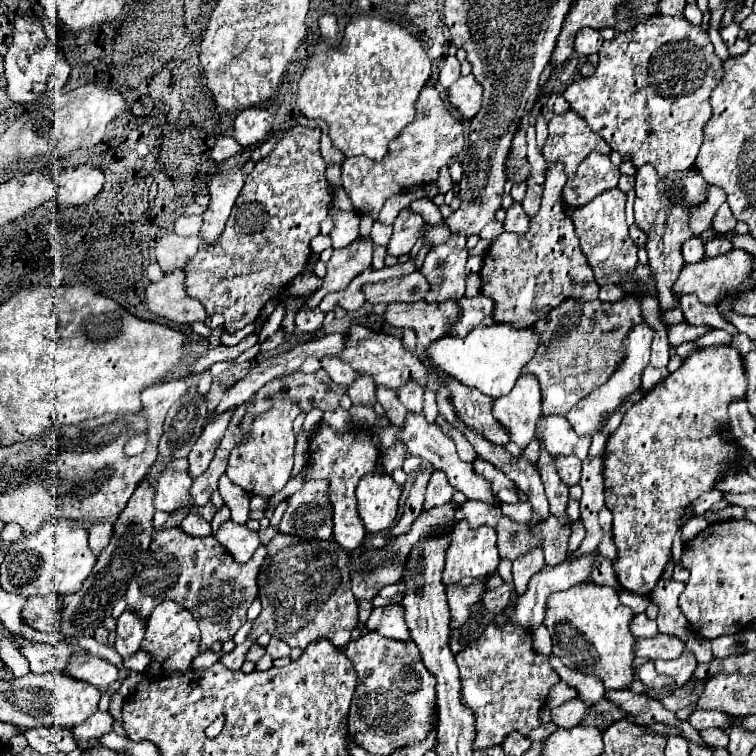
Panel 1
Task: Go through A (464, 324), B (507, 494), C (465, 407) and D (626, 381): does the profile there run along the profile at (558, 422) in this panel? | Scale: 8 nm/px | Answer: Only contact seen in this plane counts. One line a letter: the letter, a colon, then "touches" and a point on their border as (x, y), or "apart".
A: apart
B: apart
C: apart
D: touches (574, 430)

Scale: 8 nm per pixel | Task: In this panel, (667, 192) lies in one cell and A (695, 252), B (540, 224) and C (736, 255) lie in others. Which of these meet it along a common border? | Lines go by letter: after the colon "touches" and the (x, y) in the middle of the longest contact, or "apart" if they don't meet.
A: touches (682, 247)
B: apart
C: touches (675, 281)

